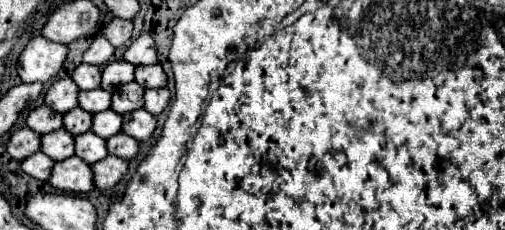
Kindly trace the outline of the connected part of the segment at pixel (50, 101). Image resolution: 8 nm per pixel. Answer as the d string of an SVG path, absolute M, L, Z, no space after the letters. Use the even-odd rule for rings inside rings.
M63 78L63 80L57 80L49 86L49 90L45 94L45 104L49 108L65 114L71 108L79 106L77 94L79 94L79 86L71 78Z

